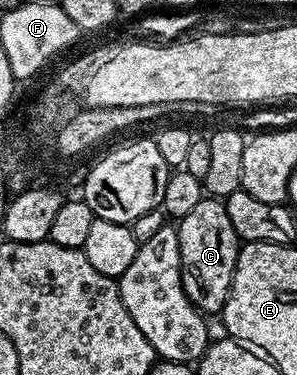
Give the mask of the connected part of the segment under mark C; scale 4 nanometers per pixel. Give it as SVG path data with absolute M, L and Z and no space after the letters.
M204 197L192 212L178 220L178 251L181 253L182 287L185 297L204 316L218 316L231 292L241 240L229 220L226 204L215 197Z

